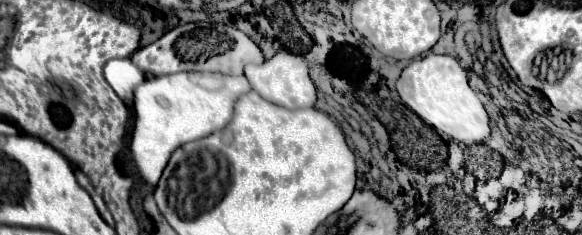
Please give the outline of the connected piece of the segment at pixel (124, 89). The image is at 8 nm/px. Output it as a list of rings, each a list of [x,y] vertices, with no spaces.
[[[114,58],[108,60],[104,66],[104,78],[112,86],[112,90],[124,100],[128,106],[132,106],[132,94],[134,88],[146,80],[144,70],[136,68],[130,58]]]

